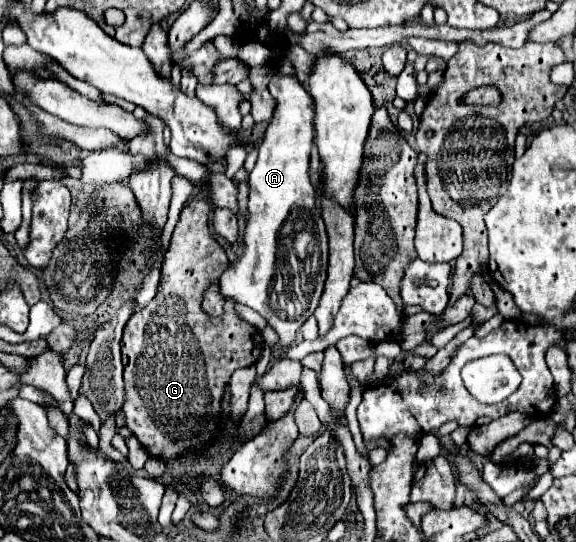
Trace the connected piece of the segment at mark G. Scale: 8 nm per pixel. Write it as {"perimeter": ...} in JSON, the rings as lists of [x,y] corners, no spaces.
{"perimeter":[[[200,188],[200,200],[192,200],[180,214],[174,228],[170,248],[164,254],[162,276],[158,294],[150,304],[138,310],[124,328],[122,338],[122,362],[124,362],[124,384],[126,384],[126,404],[122,408],[126,416],[126,426],[140,440],[150,458],[172,462],[184,454],[200,450],[204,444],[212,444],[218,436],[222,422],[222,396],[234,370],[256,364],[260,358],[264,340],[262,334],[242,322],[234,312],[234,302],[226,300],[224,314],[220,318],[210,318],[202,312],[202,294],[218,276],[228,268],[228,258],[222,246],[212,238],[208,228],[210,202],[206,188]]]}

